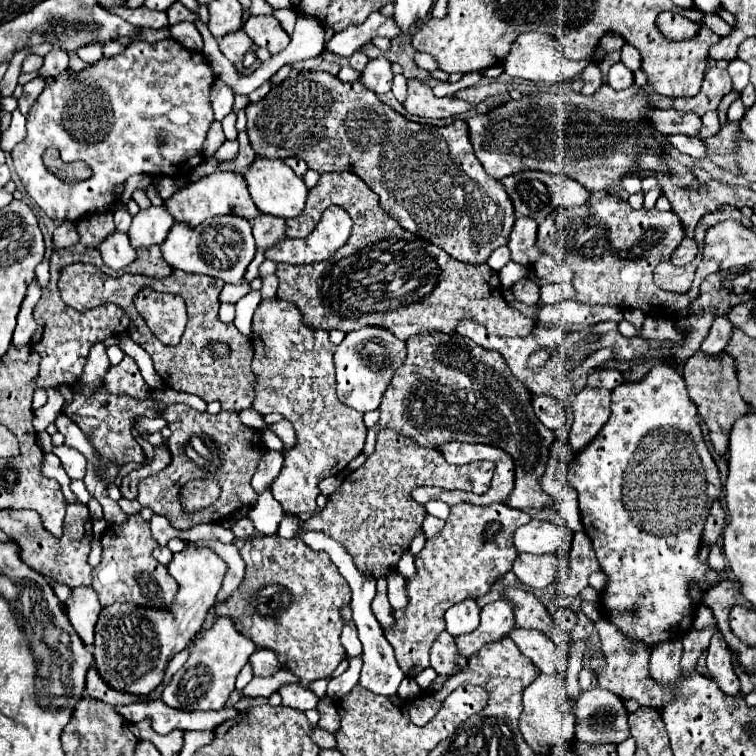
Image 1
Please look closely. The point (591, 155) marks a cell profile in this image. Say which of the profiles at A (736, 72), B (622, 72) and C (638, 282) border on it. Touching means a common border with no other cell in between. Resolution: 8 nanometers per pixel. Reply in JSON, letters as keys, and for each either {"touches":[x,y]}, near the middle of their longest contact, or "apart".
{"A":"apart","B":{"touches":[619,89]},"C":{"touches":[599,193]}}

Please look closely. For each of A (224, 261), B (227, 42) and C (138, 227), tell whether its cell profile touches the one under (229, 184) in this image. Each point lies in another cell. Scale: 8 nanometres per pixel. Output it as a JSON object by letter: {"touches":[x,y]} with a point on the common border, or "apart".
{"A":{"touches":[212,217]},"B":"apart","C":{"touches":[169,213]}}

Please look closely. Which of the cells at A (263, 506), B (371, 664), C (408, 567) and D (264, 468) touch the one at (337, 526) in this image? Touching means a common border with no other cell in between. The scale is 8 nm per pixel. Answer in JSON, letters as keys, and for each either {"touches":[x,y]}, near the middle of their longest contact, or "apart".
{"A":"apart","B":{"touches":[343,547]},"C":{"touches":[399,558]},"D":"apart"}

